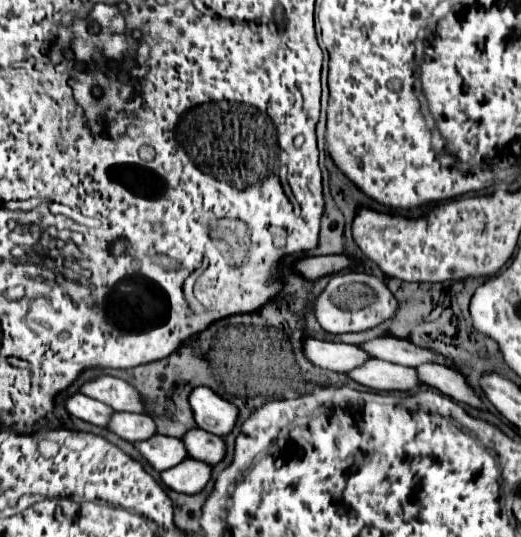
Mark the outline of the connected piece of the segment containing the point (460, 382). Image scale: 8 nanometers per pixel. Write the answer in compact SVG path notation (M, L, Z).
M429 362L419 364L415 370L417 370L417 376L423 384L441 390L443 394L451 396L457 402L481 406L481 400L477 398L477 394L467 386L465 378L461 374L457 374L455 370L441 366L441 364L429 364Z

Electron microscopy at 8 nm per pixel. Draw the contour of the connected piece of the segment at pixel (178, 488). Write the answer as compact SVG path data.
M187 458L187 460L179 462L177 466L173 466L169 470L163 470L161 472L161 482L175 492L197 494L205 488L209 476L211 476L211 466L209 464Z

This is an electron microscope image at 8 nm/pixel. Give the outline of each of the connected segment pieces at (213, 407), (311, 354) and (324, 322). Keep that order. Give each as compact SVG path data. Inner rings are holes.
M199 386L189 394L189 406L199 428L215 436L225 436L233 430L237 420L237 408L217 396L211 388Z
M315 338L303 340L303 356L313 366L331 372L349 372L349 368L355 368L357 364L363 364L369 358L357 346L315 340Z
M353 272L353 274L333 274L323 292L315 298L313 308L317 322L325 332L343 334L343 332L369 330L381 324L381 320L393 316L393 312L397 310L397 300L393 300L389 288L385 288L385 284L381 284L381 280L377 280L375 276Z

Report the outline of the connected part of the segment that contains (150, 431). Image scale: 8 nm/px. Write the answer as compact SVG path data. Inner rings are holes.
M113 412L107 424L107 430L117 434L127 442L137 442L155 434L155 424L145 414L131 414L131 412Z

